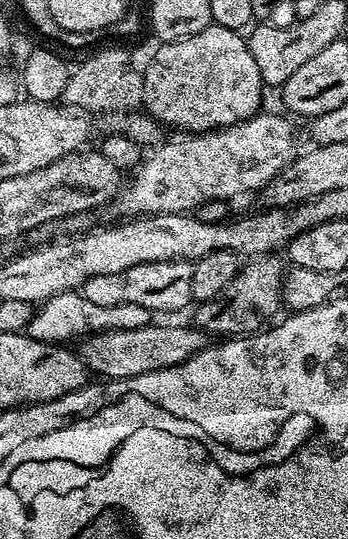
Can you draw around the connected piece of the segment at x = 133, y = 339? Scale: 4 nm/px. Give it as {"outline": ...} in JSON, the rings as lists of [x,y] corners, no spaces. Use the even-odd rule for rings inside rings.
{"outline":[[[150,325],[143,329],[119,329],[118,331],[98,331],[82,338],[79,354],[94,376],[102,375],[105,381],[130,379],[143,373],[155,373],[159,369],[188,363],[192,355],[204,351],[207,336],[195,326],[156,327]],[[81,346],[81,347],[80,347]]]}

